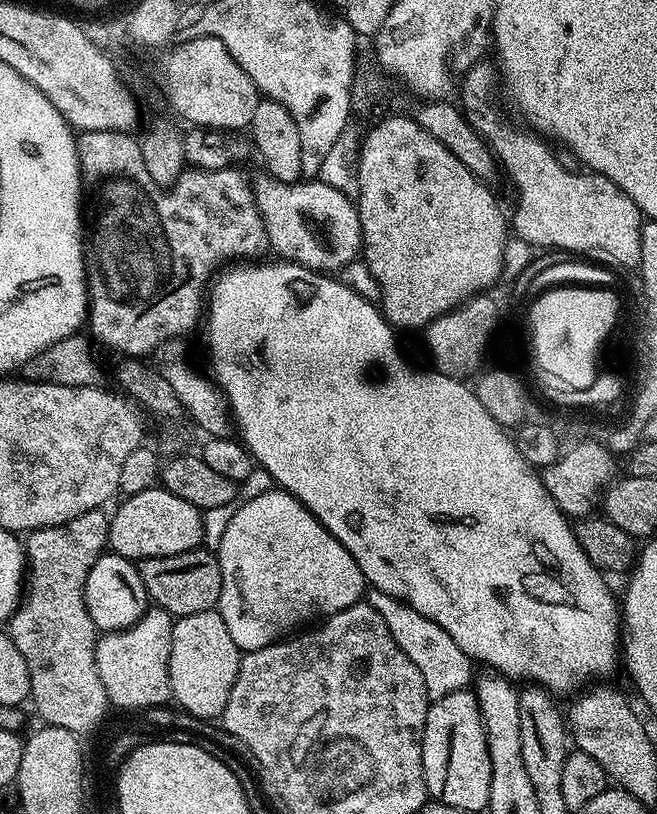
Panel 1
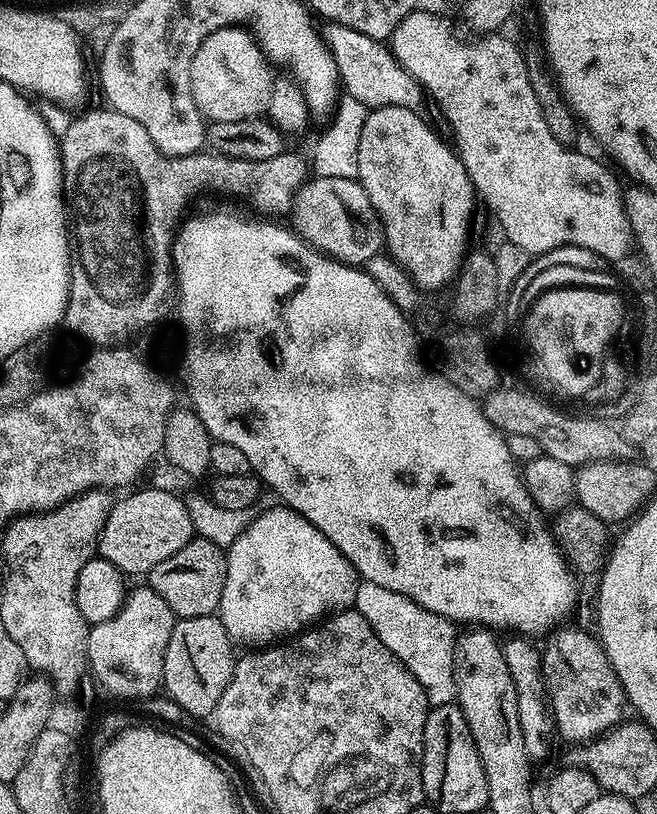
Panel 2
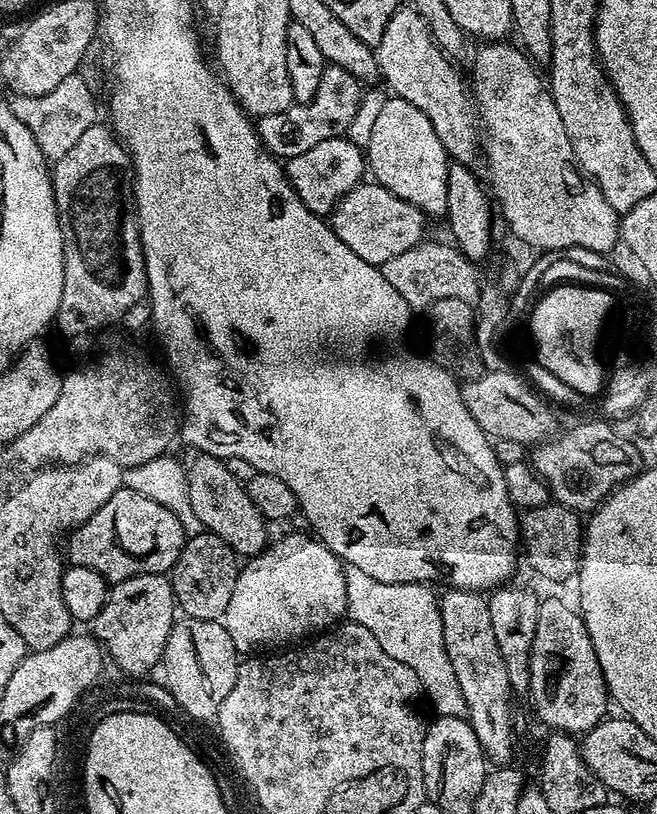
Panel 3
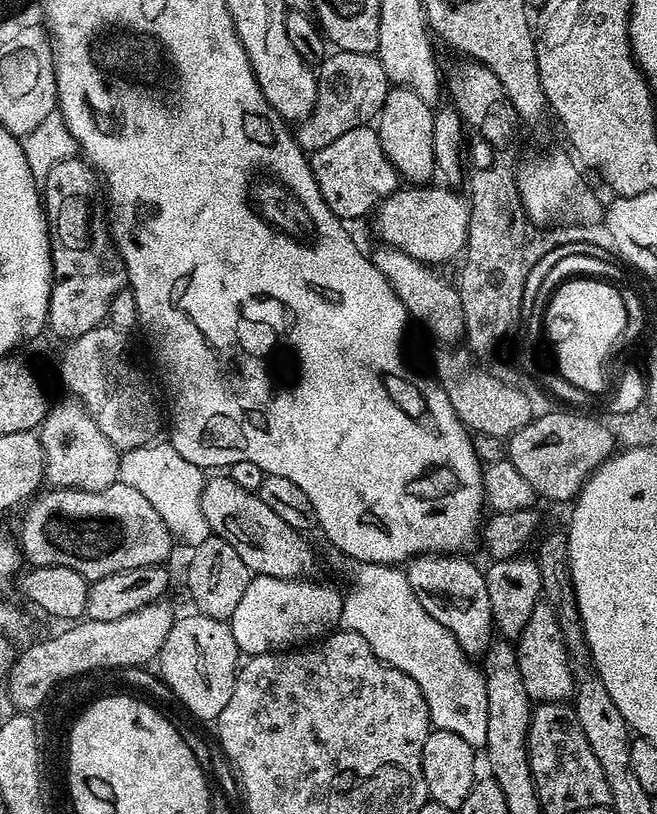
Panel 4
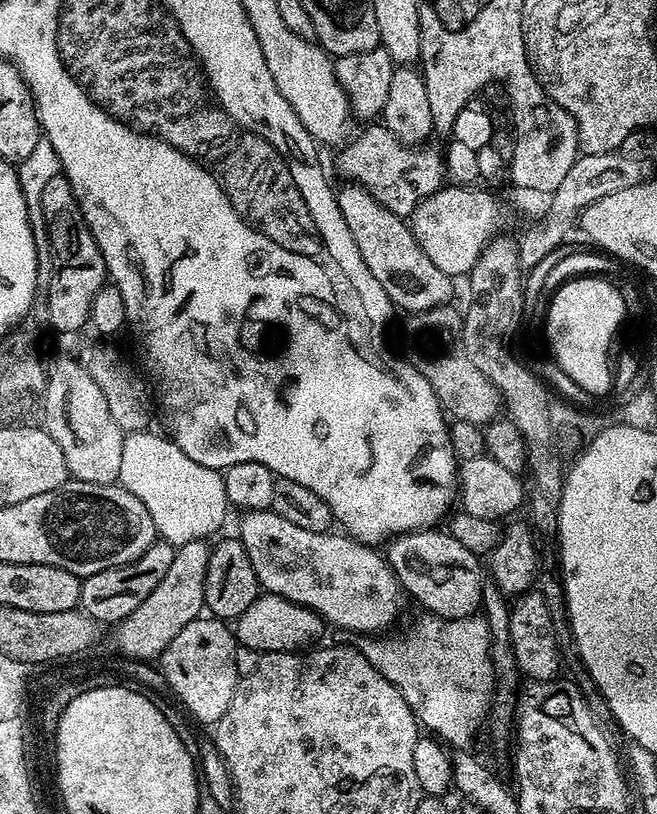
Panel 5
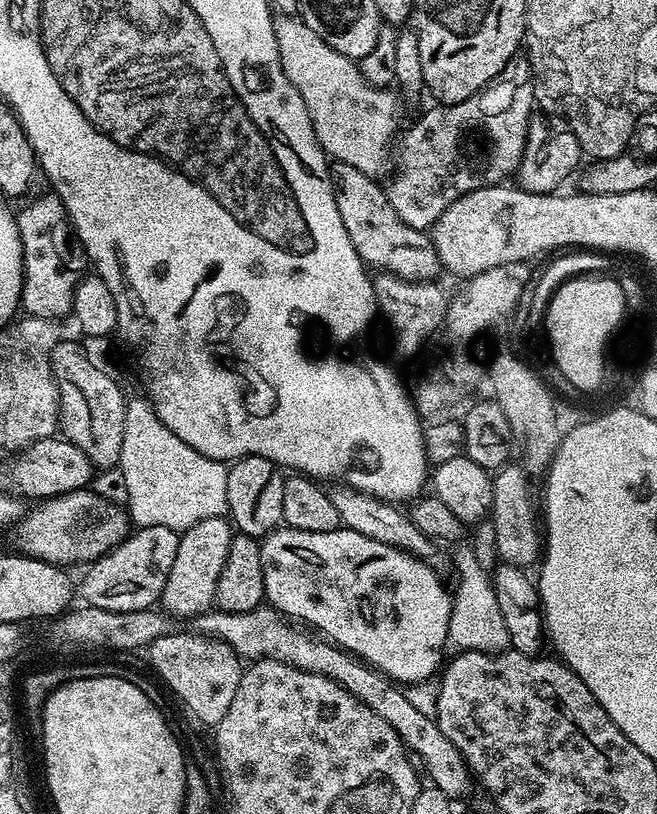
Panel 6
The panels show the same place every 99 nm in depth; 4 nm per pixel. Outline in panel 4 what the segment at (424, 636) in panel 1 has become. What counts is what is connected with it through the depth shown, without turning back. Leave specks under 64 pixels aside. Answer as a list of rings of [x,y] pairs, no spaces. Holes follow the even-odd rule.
[[[323,535],[311,537],[310,543],[325,558],[348,576],[352,572],[352,589],[343,593],[344,605],[339,627],[345,632],[362,634],[370,642],[370,650],[378,654],[382,662],[410,674],[426,698],[433,729],[441,728],[450,734],[458,734],[473,750],[483,749],[486,742],[486,682],[484,673],[458,646],[454,634],[438,622],[418,602],[408,581],[408,573],[395,564],[362,562],[347,556]]]

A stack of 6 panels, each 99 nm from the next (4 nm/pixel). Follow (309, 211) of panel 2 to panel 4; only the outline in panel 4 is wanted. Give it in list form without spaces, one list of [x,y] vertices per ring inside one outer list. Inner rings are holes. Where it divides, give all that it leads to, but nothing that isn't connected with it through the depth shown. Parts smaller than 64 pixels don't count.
[[[404,186],[391,192],[375,209],[374,217],[381,245],[402,250],[426,266],[440,266],[436,264],[444,264],[465,251],[470,204],[459,191],[432,187]]]

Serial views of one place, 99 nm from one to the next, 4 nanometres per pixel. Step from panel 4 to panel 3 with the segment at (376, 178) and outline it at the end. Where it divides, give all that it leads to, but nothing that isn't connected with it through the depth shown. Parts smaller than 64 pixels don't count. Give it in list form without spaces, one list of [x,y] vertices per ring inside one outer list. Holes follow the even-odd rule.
[[[343,135],[319,142],[298,157],[286,160],[288,181],[298,186],[304,205],[312,212],[327,217],[336,203],[350,190],[354,190],[366,176],[366,156],[361,145]]]

